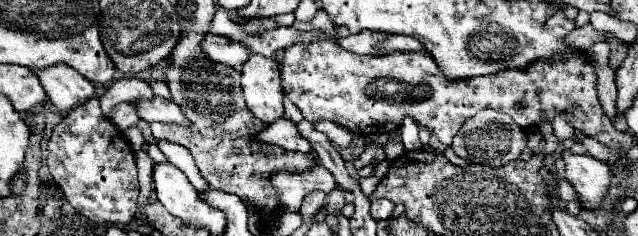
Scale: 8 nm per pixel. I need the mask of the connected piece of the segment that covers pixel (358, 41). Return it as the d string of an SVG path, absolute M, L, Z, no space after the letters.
M362 31L360 35L350 35L350 37L336 37L334 41L340 43L346 51L358 53L358 55L370 55L372 47L380 43L380 39L386 39L386 35L372 35L372 31Z

